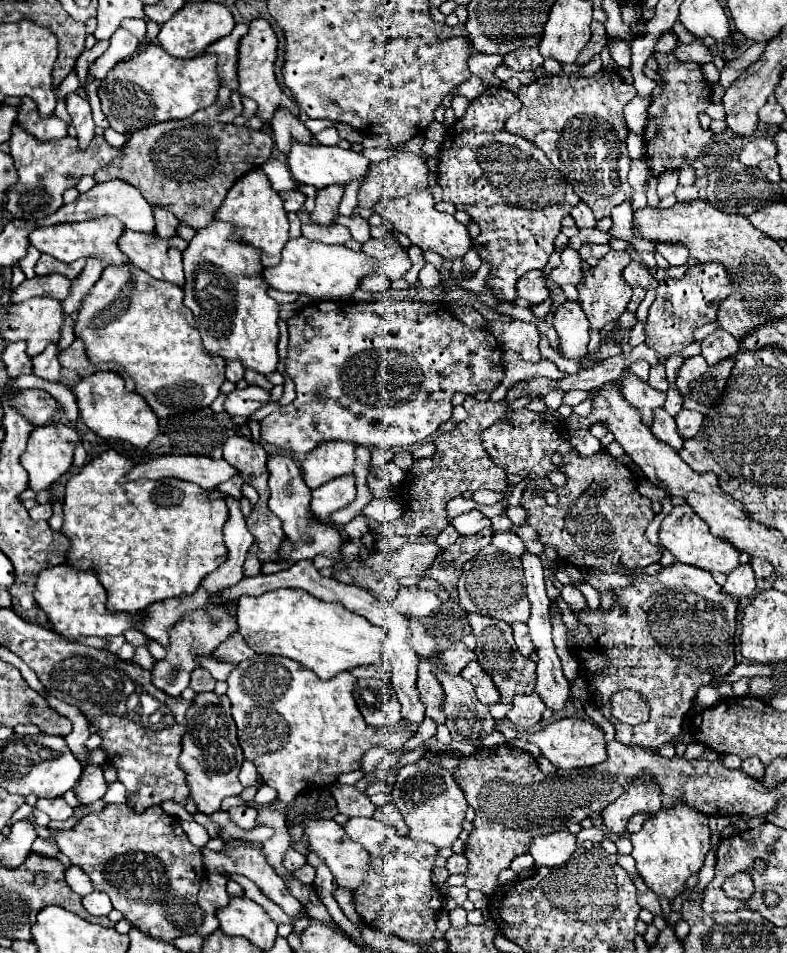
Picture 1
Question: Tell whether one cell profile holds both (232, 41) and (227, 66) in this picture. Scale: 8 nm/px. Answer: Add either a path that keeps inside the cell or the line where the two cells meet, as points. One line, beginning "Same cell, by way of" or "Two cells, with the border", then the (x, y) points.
Same cell, by way of (231, 54)

